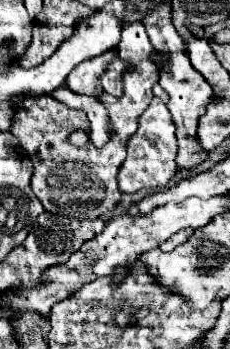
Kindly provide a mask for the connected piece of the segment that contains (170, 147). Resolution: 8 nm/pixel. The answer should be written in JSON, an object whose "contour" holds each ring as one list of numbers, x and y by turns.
{"contour":[[152,99,148,109,144,111,144,115,140,117,138,131,128,139,128,157,122,163,120,173,118,173,118,187,122,193,134,193,134,191,146,189,146,187,150,187,150,189,162,187,172,179,172,175,176,173,174,159,176,159,176,151,178,151,174,131,176,131,176,127,174,127,168,107,160,99]]}

